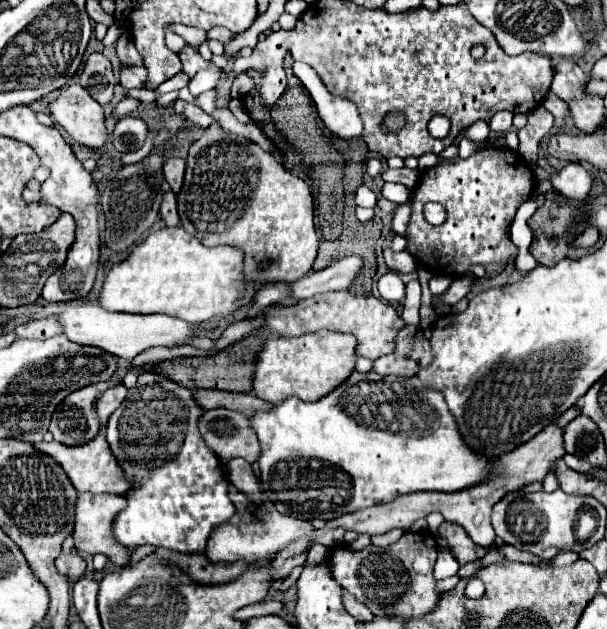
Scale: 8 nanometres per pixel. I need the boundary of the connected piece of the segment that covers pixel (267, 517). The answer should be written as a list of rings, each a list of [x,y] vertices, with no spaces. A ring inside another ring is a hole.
[[[229,485],[229,497],[235,505],[237,515],[233,519],[229,519],[227,523],[221,523],[219,527],[215,527],[215,531],[209,537],[207,551],[205,551],[207,557],[215,563],[233,563],[237,559],[255,563],[259,559],[273,559],[281,547],[285,547],[287,543],[291,543],[303,535],[309,535],[313,531],[309,521],[279,513],[267,497],[263,497],[259,507],[255,507],[255,501],[249,499],[239,489],[235,489],[233,485]],[[251,513],[253,513],[253,521],[251,521]],[[251,523],[253,523],[253,529],[247,529]]]

